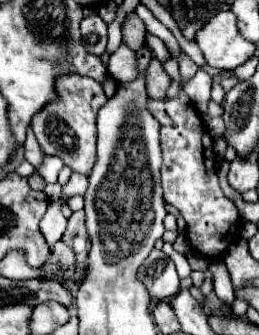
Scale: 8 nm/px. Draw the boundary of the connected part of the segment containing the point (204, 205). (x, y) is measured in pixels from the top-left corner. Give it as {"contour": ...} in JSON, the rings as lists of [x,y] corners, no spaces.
{"contour":[[[179,52],[171,56],[179,64],[179,96],[167,102],[149,100],[151,114],[161,124],[161,148],[163,148],[163,166],[161,166],[161,184],[165,192],[165,202],[177,208],[187,222],[187,238],[199,254],[207,258],[221,258],[229,244],[237,238],[239,230],[239,210],[231,198],[227,198],[217,180],[215,168],[215,152],[213,152],[213,138],[207,132],[199,112],[191,104],[189,96],[183,92],[185,82],[189,82],[199,66],[185,54]]]}

